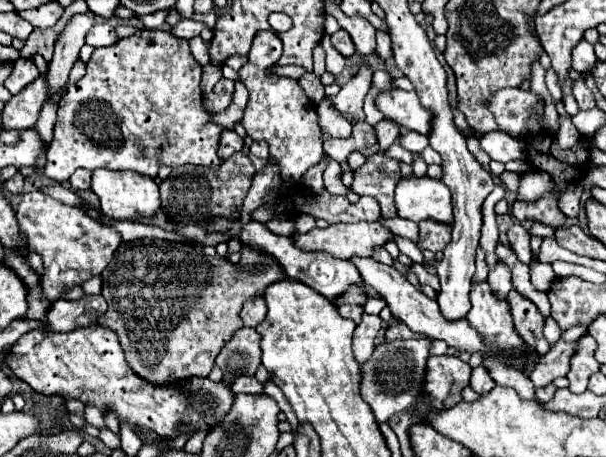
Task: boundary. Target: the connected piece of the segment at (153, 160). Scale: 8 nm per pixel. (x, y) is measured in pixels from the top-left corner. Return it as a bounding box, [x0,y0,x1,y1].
[45,29,223,183]

